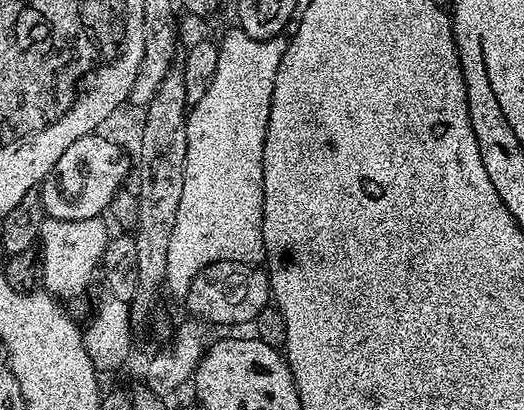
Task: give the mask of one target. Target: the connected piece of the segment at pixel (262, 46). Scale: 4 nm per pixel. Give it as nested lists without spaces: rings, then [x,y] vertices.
[[[238,25],[224,35],[224,40],[218,43],[218,73],[214,73],[214,81],[210,81],[210,89],[199,101],[191,104],[186,125],[186,169],[182,181],[182,201],[178,201],[178,217],[174,220],[174,237],[170,237],[170,253],[168,254],[168,279],[172,283],[172,291],[180,297],[187,296],[190,285],[196,280],[204,268],[218,261],[238,261],[239,263],[265,262],[264,238],[262,237],[262,205],[264,204],[264,182],[262,181],[262,153],[266,141],[266,129],[270,121],[270,101],[274,97],[274,77],[278,73],[278,65],[282,61],[282,53],[286,53],[288,39],[277,37],[275,39],[255,39],[250,33],[243,31]]]

